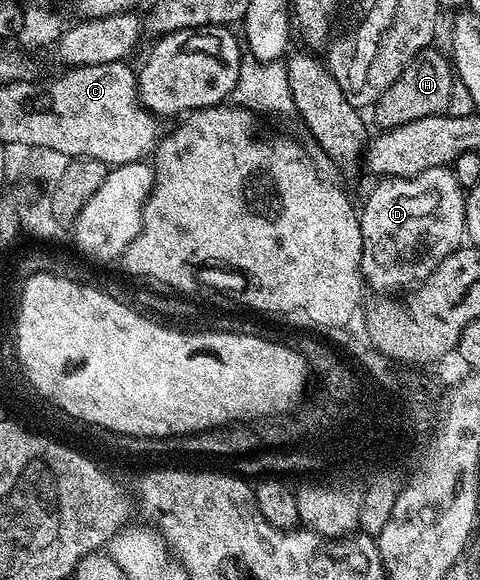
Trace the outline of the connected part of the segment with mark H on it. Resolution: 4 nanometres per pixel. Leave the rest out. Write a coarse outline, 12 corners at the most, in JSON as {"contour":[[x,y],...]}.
{"contour":[[429,48],[374,103],[377,127],[447,111],[452,63]]}

